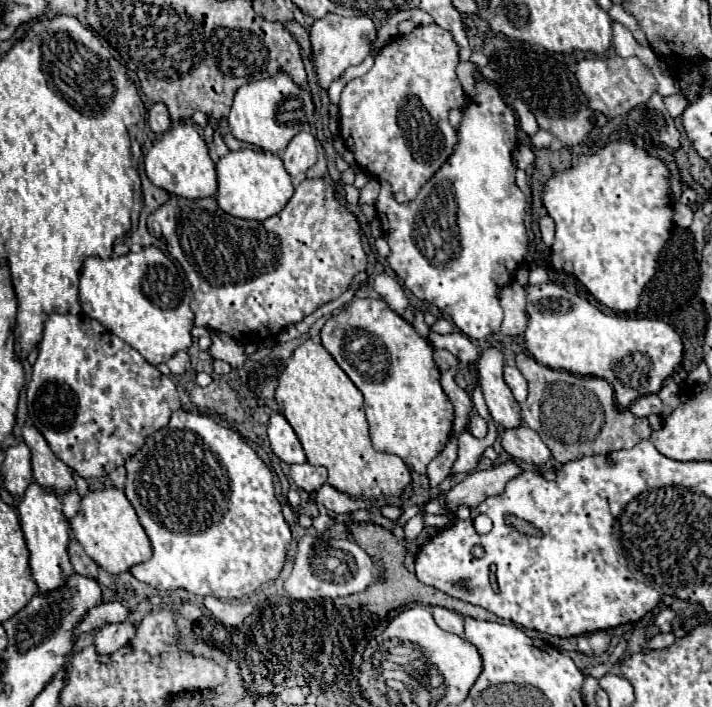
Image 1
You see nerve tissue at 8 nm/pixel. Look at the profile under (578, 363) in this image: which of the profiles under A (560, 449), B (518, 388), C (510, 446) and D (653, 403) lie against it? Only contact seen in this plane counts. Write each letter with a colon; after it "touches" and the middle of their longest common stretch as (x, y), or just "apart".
A: touches (579, 374)
B: apart
C: apart
D: touches (640, 397)

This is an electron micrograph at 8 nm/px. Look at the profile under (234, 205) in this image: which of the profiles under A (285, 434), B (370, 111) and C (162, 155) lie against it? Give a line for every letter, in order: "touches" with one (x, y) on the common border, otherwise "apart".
A: apart
B: apart
C: touches (217, 179)

